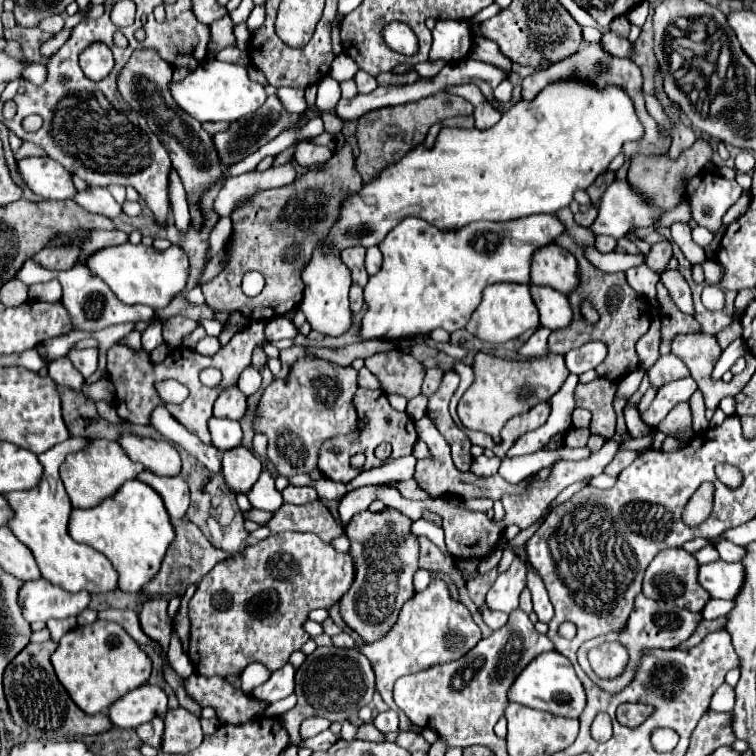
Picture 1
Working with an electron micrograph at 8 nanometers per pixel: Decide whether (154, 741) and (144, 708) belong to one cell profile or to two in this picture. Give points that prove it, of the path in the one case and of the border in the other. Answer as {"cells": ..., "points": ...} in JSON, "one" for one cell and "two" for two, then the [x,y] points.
{"cells":"two","points":[[135,731],[137,730],[137,727],[140,727],[143,723],[153,722],[153,719],[161,718],[162,720],[164,720]]}

